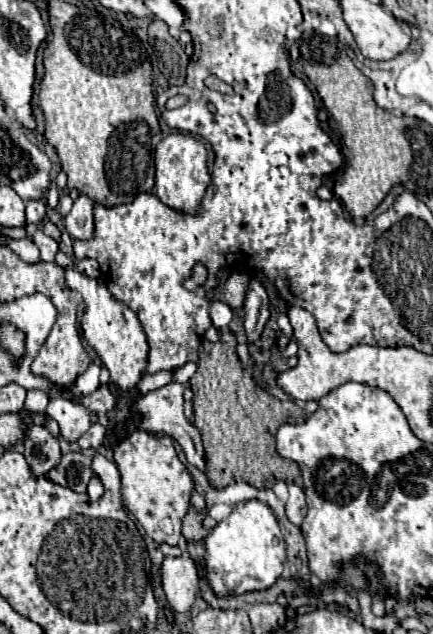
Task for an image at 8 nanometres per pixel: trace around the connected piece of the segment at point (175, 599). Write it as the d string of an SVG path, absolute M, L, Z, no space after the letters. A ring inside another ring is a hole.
M165 557L161 565L163 591L173 611L189 611L199 593L197 565L189 557Z

